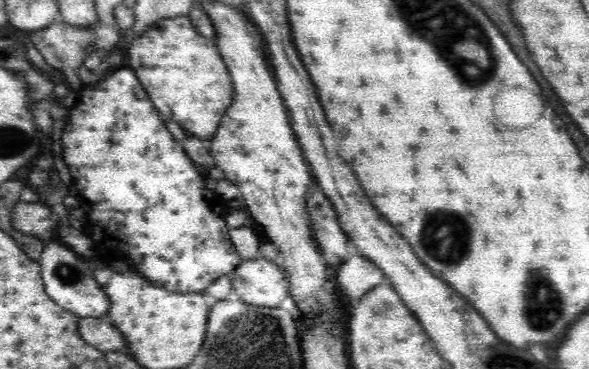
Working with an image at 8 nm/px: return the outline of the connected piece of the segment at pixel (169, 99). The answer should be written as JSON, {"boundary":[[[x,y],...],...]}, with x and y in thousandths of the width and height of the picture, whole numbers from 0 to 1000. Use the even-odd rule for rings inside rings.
{"boundary":[[[297,43],[267,54],[246,95],[226,106],[212,138],[212,171],[239,217],[277,317],[290,320],[317,360],[353,379],[399,260],[394,209],[365,119],[365,106],[355,108],[328,76],[319,43]]]}

